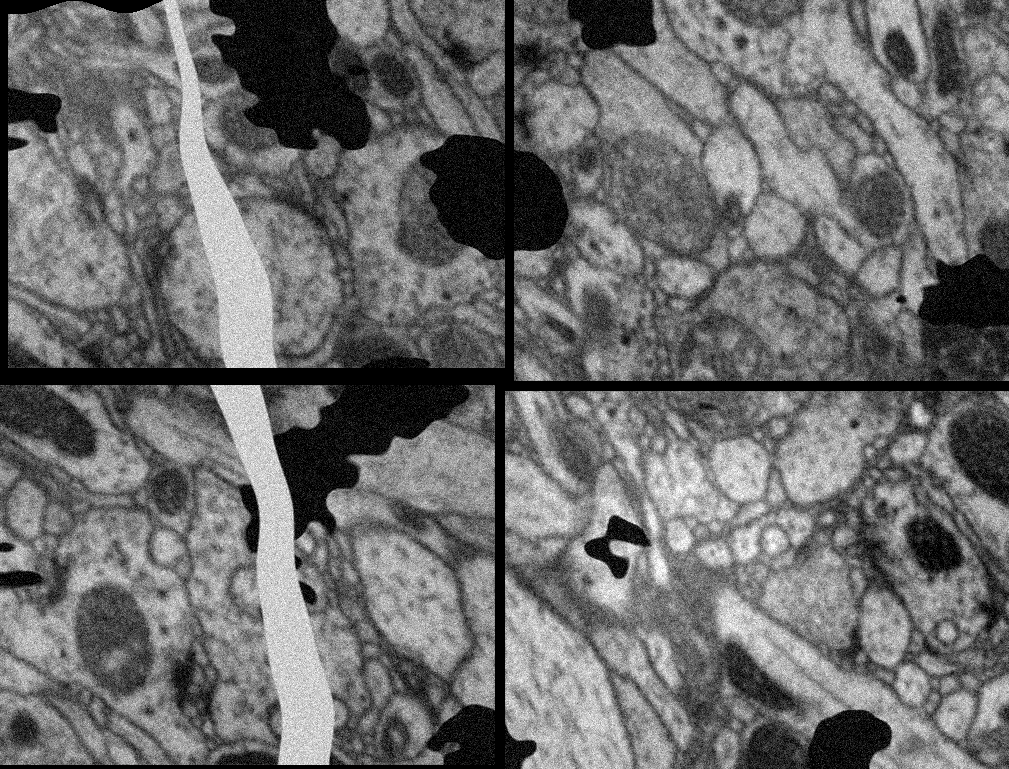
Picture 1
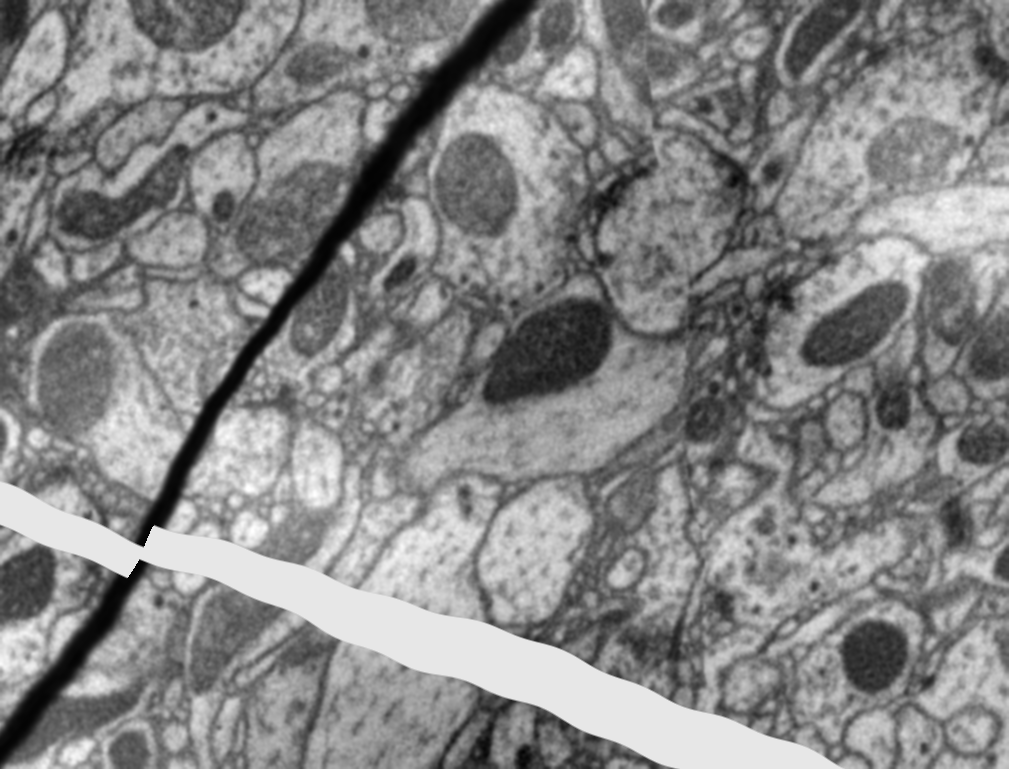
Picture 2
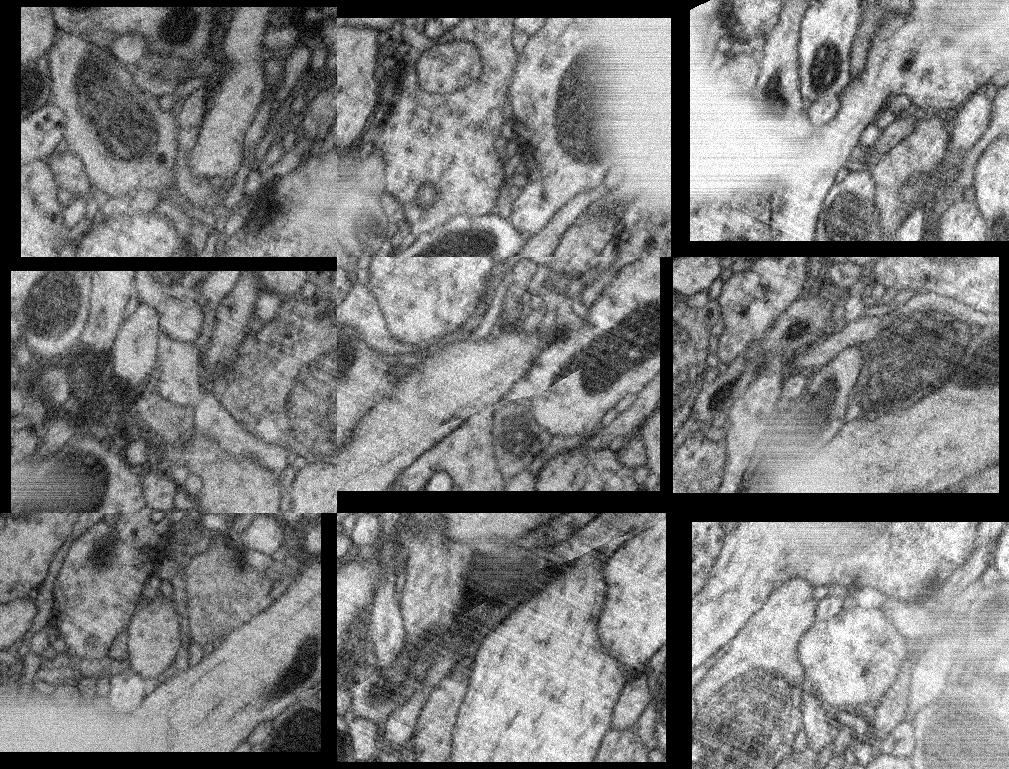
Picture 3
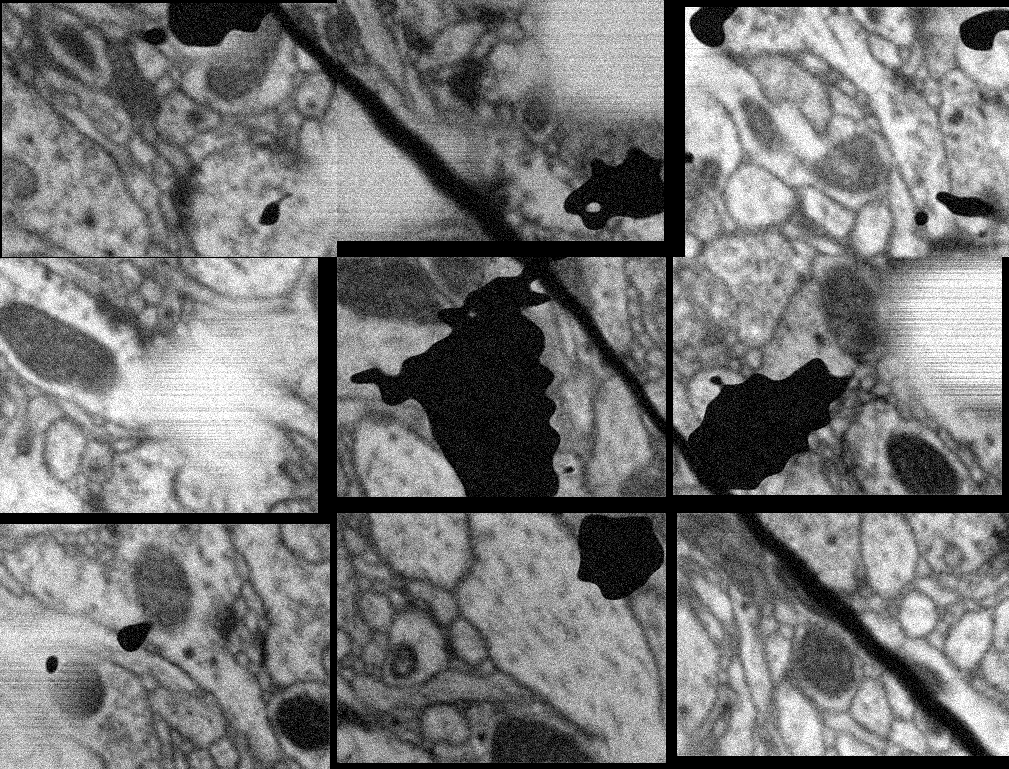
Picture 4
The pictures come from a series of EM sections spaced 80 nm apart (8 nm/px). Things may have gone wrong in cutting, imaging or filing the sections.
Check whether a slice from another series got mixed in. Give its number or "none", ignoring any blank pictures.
none

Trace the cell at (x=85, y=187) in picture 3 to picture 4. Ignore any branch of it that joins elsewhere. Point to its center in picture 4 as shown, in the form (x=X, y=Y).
(x=312, y=95)

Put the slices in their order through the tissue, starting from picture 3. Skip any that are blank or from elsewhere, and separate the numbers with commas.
3, 1, 4, 2

